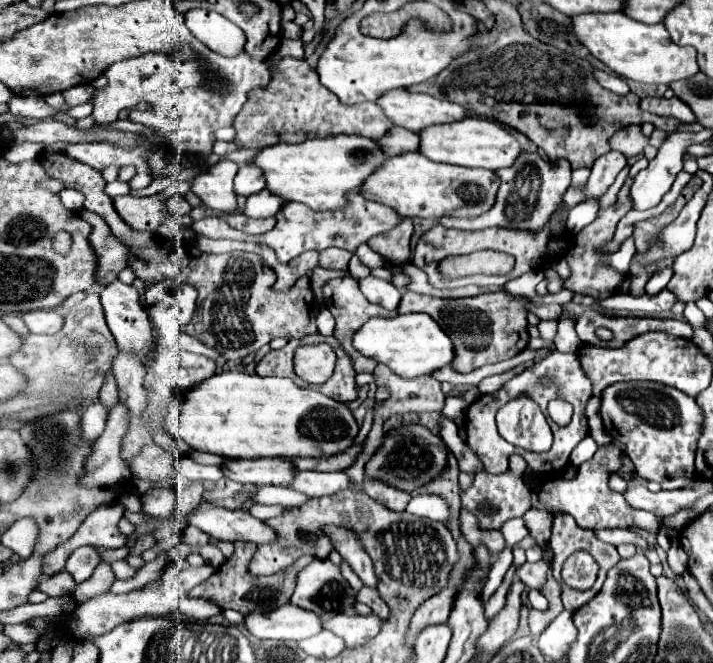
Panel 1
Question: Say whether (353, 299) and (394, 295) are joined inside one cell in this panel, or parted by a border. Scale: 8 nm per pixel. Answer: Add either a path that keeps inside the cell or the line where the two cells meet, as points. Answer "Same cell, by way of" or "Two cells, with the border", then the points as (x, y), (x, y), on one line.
Two cells, with the border (355, 278), (360, 291), (368, 301), (381, 305), (390, 311), (397, 310)

